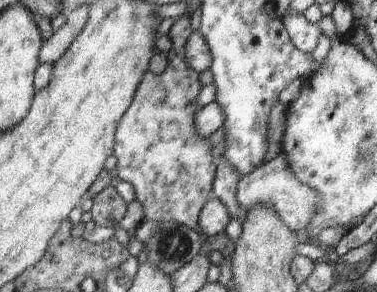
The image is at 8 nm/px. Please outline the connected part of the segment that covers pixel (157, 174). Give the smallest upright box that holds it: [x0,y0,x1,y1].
[114,16,217,243]

